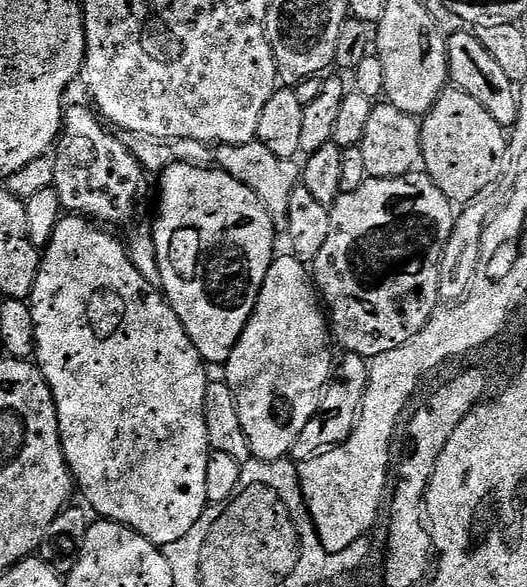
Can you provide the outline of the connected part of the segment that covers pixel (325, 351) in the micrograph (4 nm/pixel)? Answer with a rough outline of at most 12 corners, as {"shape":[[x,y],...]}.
{"shape":[[276,255],[225,365],[254,459],[290,457],[331,380],[308,265]]}

